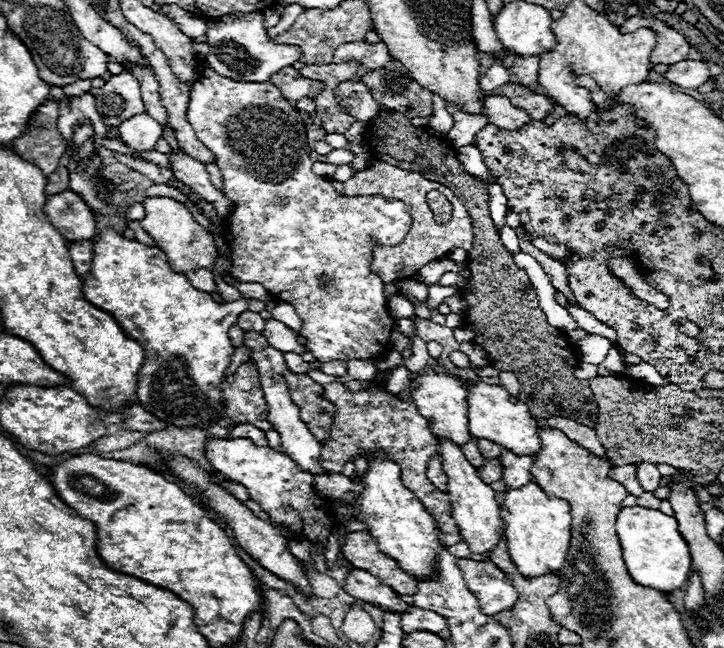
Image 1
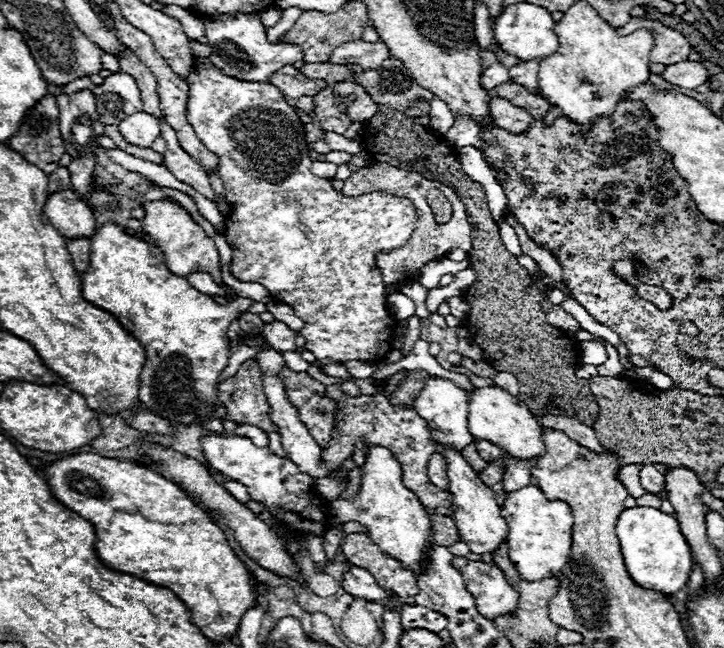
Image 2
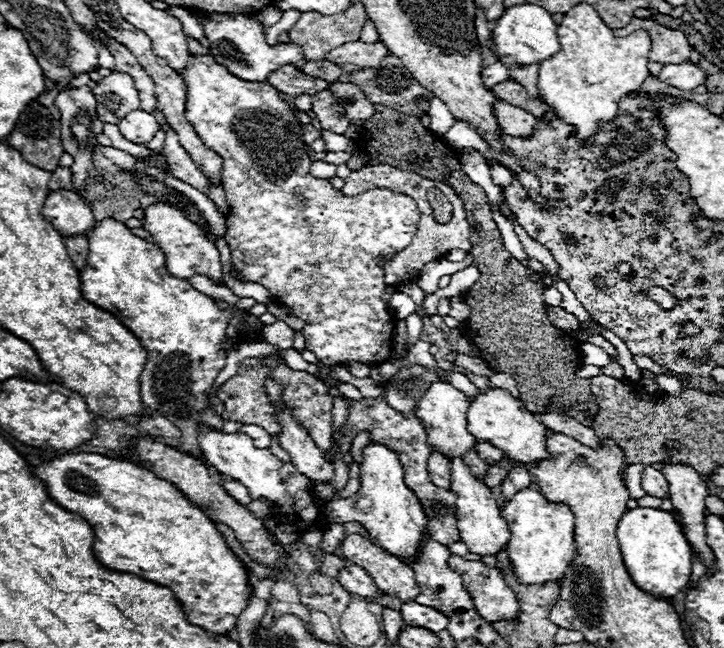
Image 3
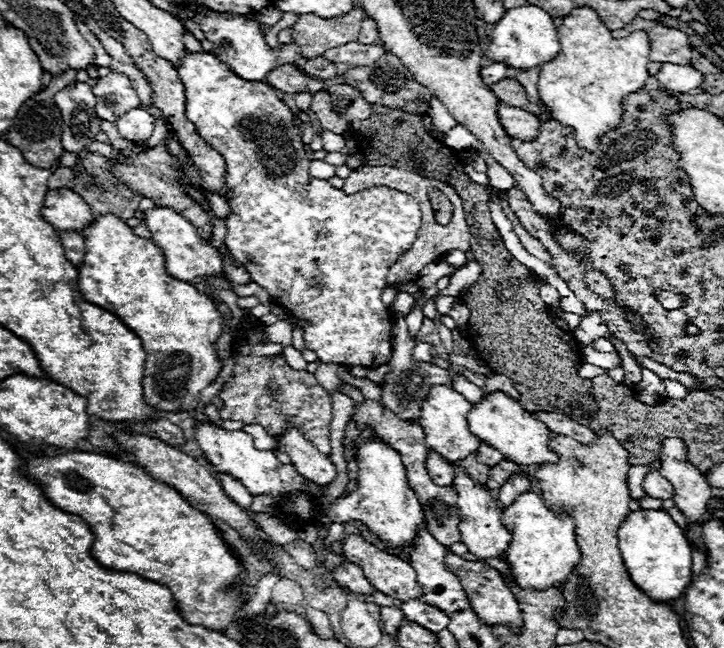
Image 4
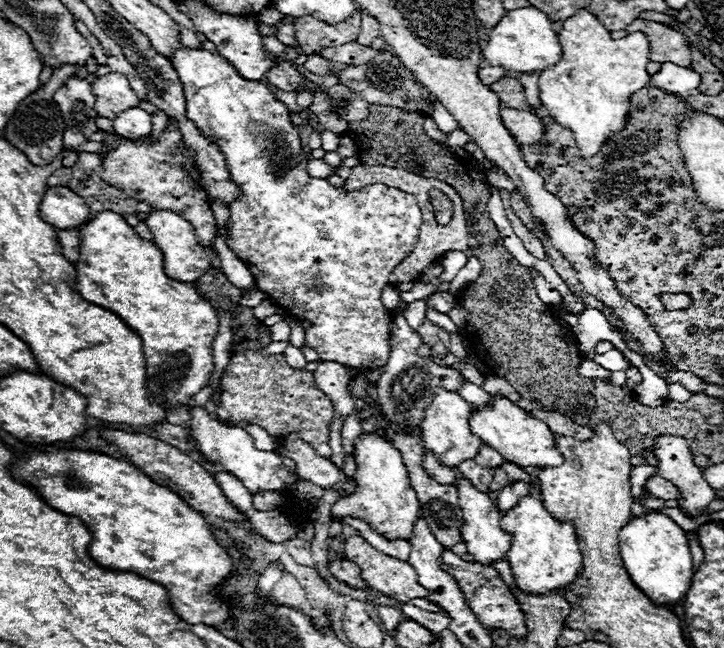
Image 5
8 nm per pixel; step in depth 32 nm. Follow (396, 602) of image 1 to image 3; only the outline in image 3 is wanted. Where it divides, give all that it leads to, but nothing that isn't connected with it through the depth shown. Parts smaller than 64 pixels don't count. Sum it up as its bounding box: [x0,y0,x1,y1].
[338,566,384,598]

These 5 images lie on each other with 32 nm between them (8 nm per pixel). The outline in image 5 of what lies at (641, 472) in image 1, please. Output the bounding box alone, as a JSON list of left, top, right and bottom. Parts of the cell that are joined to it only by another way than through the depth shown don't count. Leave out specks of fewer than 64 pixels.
[644,474,680,500]

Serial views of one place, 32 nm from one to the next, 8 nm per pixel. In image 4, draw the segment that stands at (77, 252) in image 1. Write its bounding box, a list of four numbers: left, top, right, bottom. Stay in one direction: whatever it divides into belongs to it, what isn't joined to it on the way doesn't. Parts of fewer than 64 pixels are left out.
[60,232,86,268]

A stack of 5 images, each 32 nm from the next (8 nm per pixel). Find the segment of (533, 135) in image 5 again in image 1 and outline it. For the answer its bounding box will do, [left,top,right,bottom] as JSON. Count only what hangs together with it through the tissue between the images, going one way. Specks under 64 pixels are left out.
[482,96,530,130]

